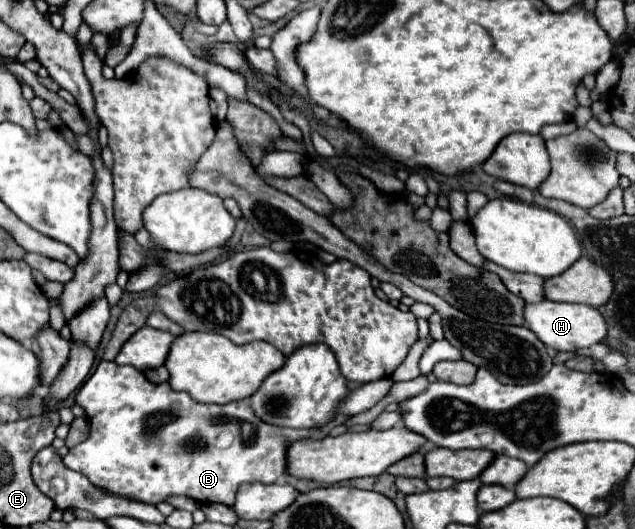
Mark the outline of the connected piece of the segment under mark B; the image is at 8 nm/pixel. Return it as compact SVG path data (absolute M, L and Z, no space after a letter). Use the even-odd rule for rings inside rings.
M104 361L92 377L80 387L76 405L86 411L90 435L84 443L70 449L64 465L84 473L94 485L134 501L158 505L172 495L186 495L200 503L235 503L236 491L242 483L274 483L286 471L286 447L292 441L314 437L316 429L280 429L260 421L248 401L232 401L226 405L206 405L194 401L188 393L176 393L168 383L150 383L142 371L134 367L118 367L114 361ZM220 433L234 435L228 447L220 447Z

